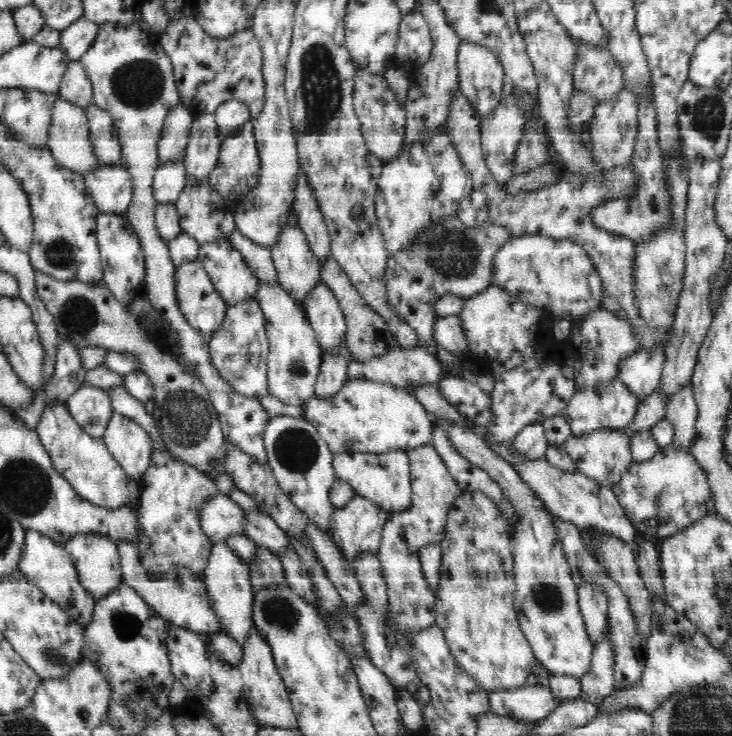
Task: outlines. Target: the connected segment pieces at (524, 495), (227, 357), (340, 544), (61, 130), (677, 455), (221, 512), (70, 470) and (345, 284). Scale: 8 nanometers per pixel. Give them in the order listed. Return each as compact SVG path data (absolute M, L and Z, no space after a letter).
M435 415L433 424L442 427L460 457L484 470L502 490L504 497L514 506L519 516L516 532L512 536L513 574L515 577L514 608L523 636L530 643L538 662L549 672L560 677L580 680L589 672L593 658L593 644L589 639L582 613L579 609L577 587L571 577L571 567L557 536L554 516L534 490L517 474L514 465L504 461L494 448L487 446L481 434L458 423Z
M246 299L229 305L222 326L207 342L211 363L220 376L230 383L242 396L260 400L268 392L267 356L269 342L266 332L266 319L256 299Z
M356 496L344 507L335 510L329 522L329 536L333 538L335 545L348 563L354 564L356 556L360 556L362 552L378 553L380 540L382 540L382 528L386 520L388 517L382 510L371 505L366 498Z
M58 97L54 107L52 107L51 127L46 144L55 161L60 166L81 175L93 171L95 167L102 166L94 154L89 133L86 110Z
M674 444L660 447L653 461L635 464L632 460L629 473L616 488L612 488L612 493L642 538L668 538L705 515L715 513L706 474L690 449L676 449Z
M222 493L200 506L200 522L203 533L216 545L229 536L242 535L248 514Z
M54 404L49 405L44 412L39 426L36 429L38 432L39 442L42 443L43 449L50 456L54 469L61 475L78 494L83 501L90 502L91 505L100 506L103 509L117 510L117 509L136 509L140 508L141 501L141 485L138 480L132 479L119 466L119 463L110 455L106 444L102 439L91 438L79 424L71 417L67 406Z
M328 254L328 258L321 263L320 270L321 282L323 282L336 297L337 303L342 309L346 324L347 331L345 334L345 343L349 352L350 360L356 362L366 362L372 358L380 358L384 354L388 354L390 350L396 350L398 343L392 335L392 331L388 329L384 317L380 316L372 308L368 307L364 297L360 295L358 289L351 283L351 280L335 264L334 257Z

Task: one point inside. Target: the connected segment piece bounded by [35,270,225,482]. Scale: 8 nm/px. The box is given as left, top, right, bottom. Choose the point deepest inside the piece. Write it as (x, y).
(188, 423)

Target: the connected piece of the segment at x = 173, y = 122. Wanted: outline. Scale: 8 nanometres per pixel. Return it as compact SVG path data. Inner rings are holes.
M179 104L165 118L157 144L159 164L177 164L185 157L193 116Z

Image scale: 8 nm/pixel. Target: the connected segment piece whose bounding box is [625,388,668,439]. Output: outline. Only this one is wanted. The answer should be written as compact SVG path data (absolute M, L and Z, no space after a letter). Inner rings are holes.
M659 388L654 390L652 396L640 402L632 422L625 429L628 438L632 439L633 435L641 431L651 430L656 421L665 418L667 404L668 400L665 400Z

